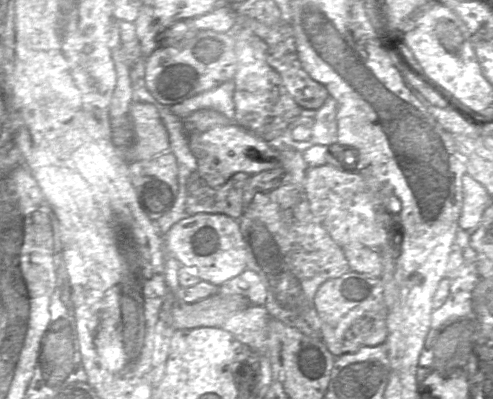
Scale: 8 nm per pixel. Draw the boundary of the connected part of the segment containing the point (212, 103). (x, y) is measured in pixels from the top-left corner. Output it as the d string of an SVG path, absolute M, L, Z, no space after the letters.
M229 80L188 101L167 106L179 119L184 120L203 108L216 109L227 119L234 121L234 80Z

